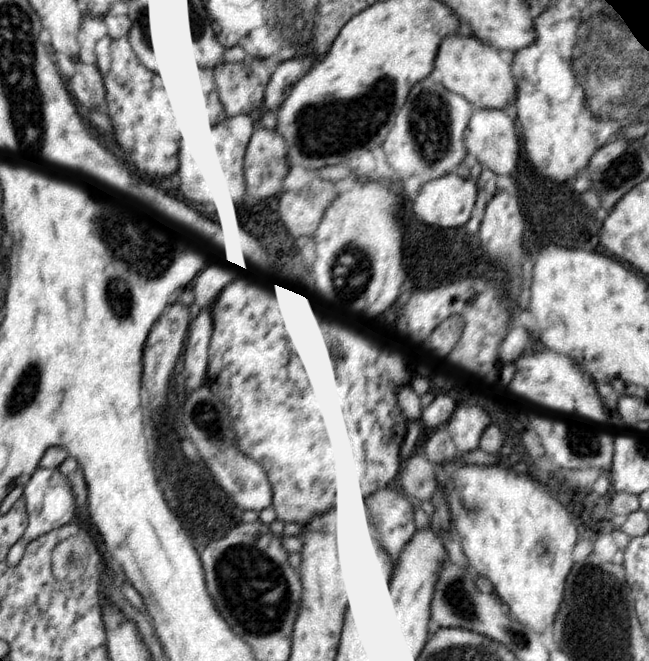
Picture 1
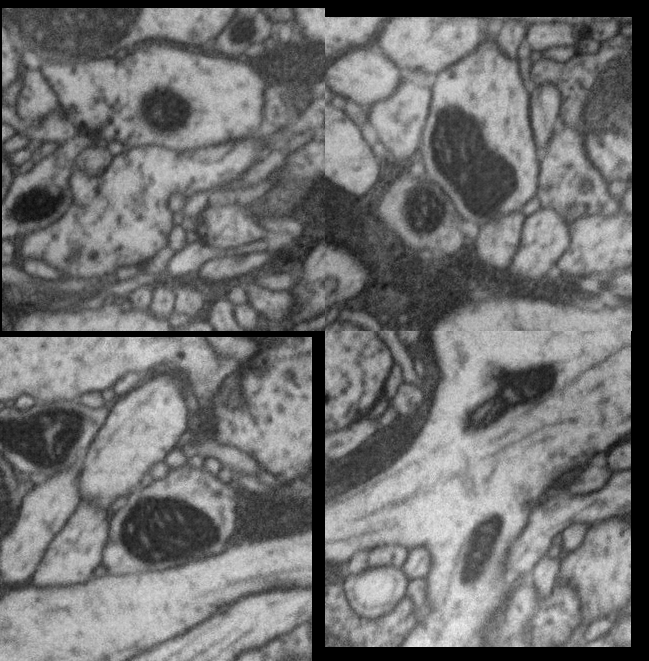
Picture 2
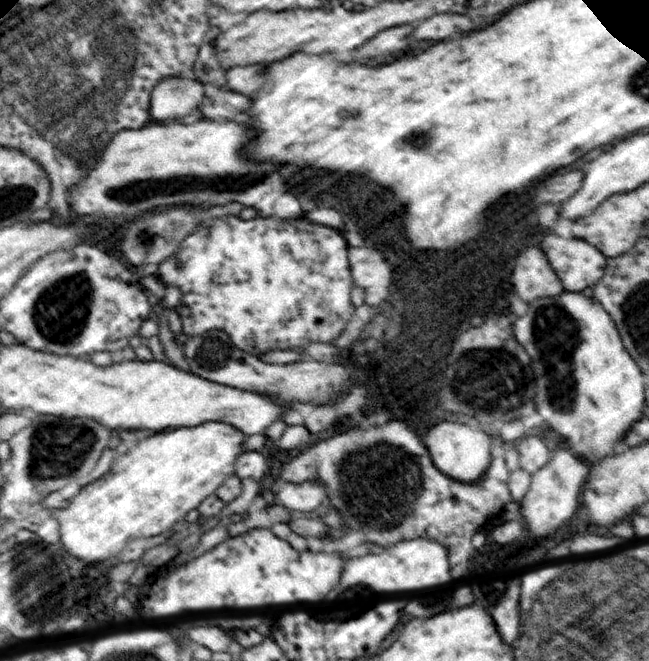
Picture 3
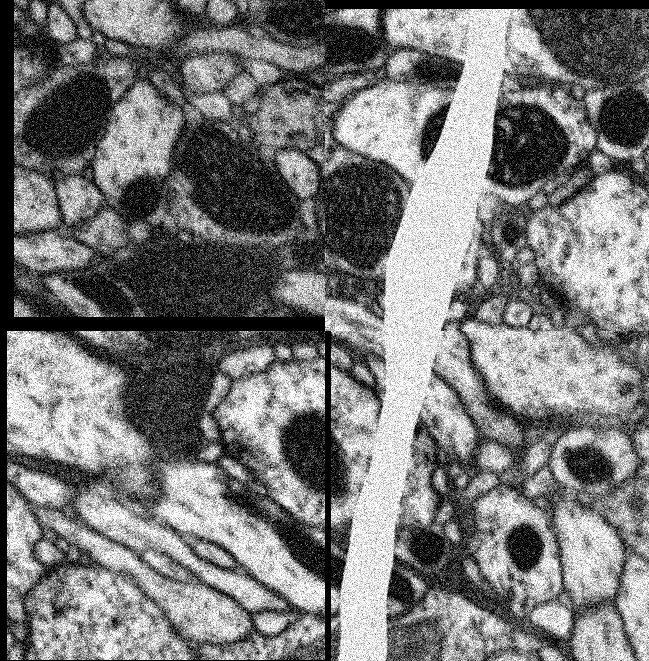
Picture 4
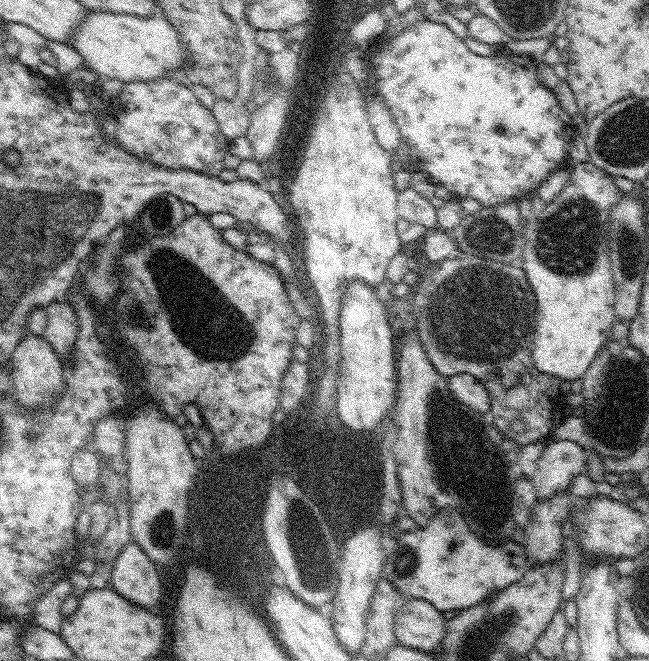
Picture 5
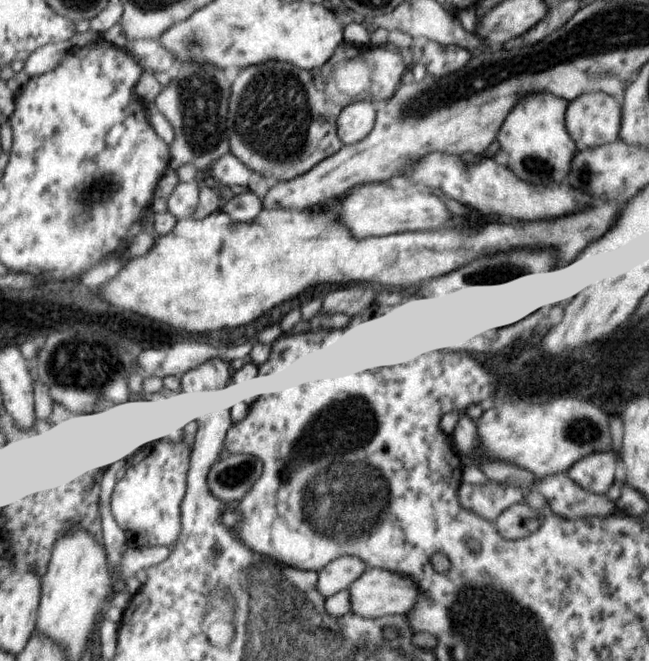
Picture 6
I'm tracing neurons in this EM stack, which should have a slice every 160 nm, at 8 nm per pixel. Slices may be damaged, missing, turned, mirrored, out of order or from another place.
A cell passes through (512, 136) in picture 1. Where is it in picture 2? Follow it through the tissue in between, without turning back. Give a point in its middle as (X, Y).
(367, 76)

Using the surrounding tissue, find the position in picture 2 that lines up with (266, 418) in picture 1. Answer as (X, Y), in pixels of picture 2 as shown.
(278, 423)

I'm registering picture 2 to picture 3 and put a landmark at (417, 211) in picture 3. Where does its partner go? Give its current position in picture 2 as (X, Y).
(475, 341)

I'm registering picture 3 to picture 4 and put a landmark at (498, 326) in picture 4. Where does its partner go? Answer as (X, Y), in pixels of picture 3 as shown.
(247, 468)

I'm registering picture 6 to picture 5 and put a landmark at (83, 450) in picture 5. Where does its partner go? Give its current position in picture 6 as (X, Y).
(488, 532)

